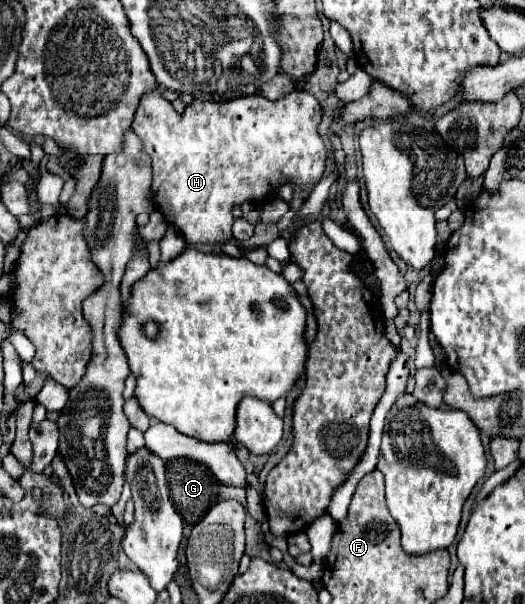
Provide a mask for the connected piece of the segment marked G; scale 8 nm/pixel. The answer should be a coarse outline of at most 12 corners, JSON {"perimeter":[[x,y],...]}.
{"perimeter":[[188,458],[166,462],[178,514],[200,520],[218,494],[210,468]]}

